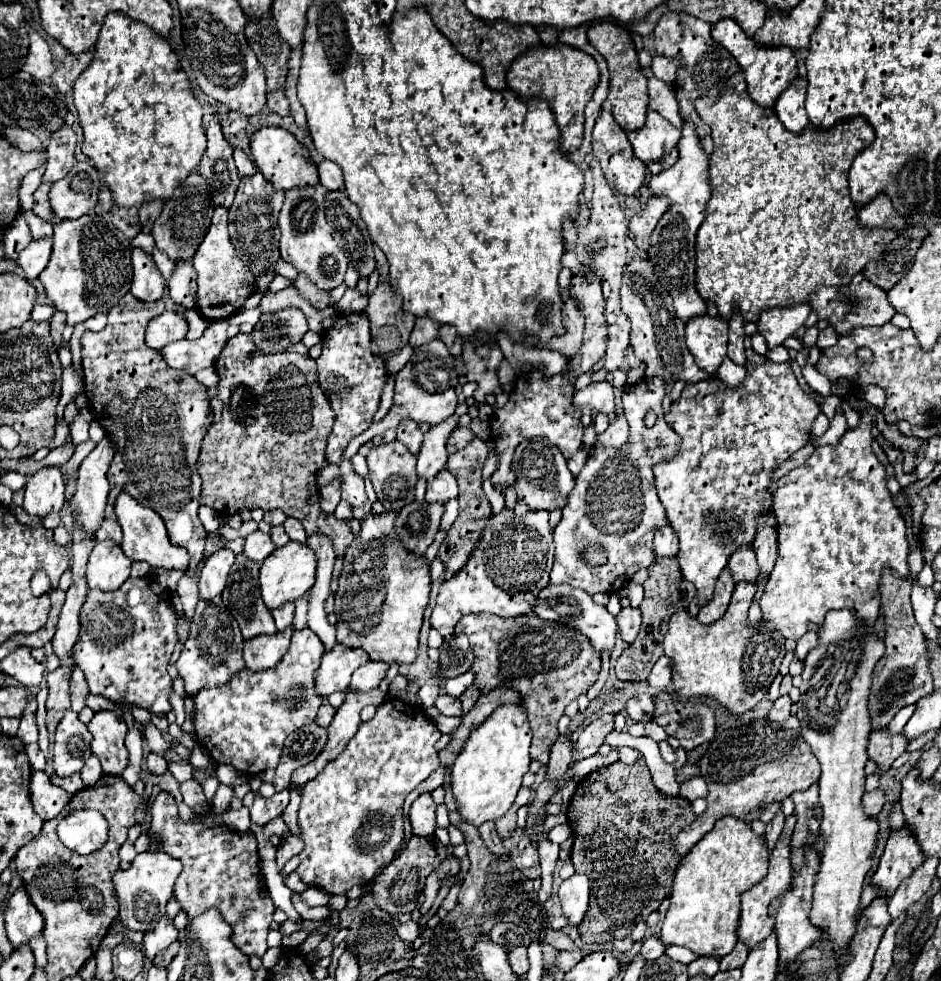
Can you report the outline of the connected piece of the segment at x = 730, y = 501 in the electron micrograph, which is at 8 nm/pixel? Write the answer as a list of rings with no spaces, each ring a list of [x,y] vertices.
[[[750,337],[746,341],[746,365],[748,373],[736,387],[728,387],[716,377],[686,385],[680,399],[674,401],[664,415],[666,423],[682,439],[680,449],[670,461],[660,461],[654,465],[658,497],[666,507],[670,525],[674,525],[680,537],[680,569],[682,575],[696,585],[700,605],[706,605],[712,599],[716,579],[726,567],[734,549],[754,541],[756,519],[770,501],[768,485],[772,483],[772,473],[790,455],[806,445],[806,441],[812,437],[812,423],[820,413],[820,407],[800,389],[792,367],[788,363],[772,363],[764,355],[754,353],[750,349]]]

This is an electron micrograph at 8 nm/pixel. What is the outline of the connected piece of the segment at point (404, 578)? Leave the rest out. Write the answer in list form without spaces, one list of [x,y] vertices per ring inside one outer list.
[[[386,511],[382,515],[368,513],[360,525],[360,533],[348,545],[344,555],[344,567],[340,575],[340,589],[336,591],[336,631],[338,643],[348,647],[364,649],[370,659],[386,661],[386,663],[412,663],[418,653],[418,633],[422,627],[422,615],[428,605],[430,595],[430,565],[424,555],[408,553],[402,545],[400,537],[396,535],[396,511]]]

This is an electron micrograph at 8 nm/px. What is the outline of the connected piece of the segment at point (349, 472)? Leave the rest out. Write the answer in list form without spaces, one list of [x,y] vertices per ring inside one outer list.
[[[350,461],[340,463],[340,471],[344,475],[342,481],[342,499],[350,503],[350,507],[362,507],[366,503],[366,493],[364,493],[364,479],[354,473]]]

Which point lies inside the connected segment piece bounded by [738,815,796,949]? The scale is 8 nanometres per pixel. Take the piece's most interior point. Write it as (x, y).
(755, 923)

